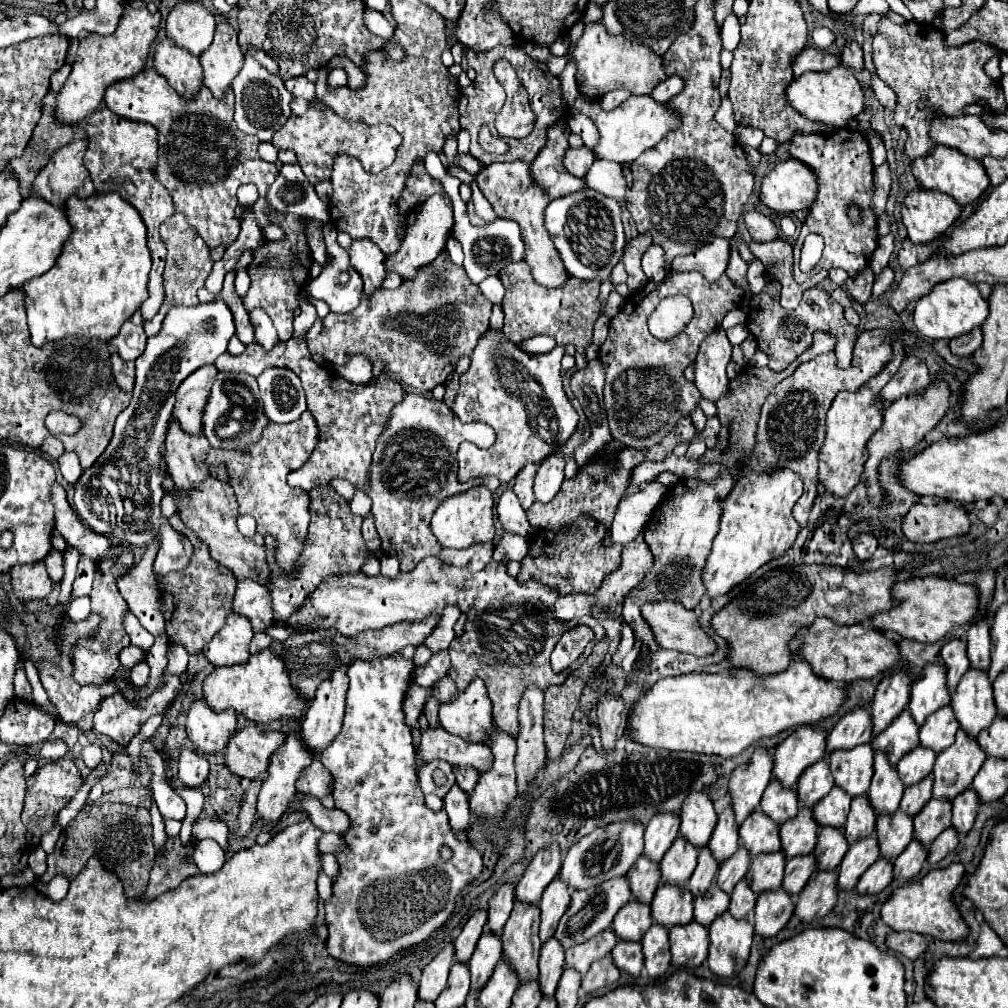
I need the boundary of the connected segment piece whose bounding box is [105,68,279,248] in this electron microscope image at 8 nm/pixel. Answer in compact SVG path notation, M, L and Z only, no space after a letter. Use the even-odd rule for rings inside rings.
M147 68L147 70L139 72L135 78L111 84L105 92L105 104L117 116L123 116L127 120L149 122L157 128L159 138L161 138L161 152L159 152L157 166L153 168L153 174L171 194L177 212L187 214L187 220L197 230L197 234L207 242L209 248L217 248L221 244L231 246L235 242L235 238L239 236L241 220L235 218L233 212L239 204L237 202L237 188L241 184L253 182L259 188L259 200L253 204L253 210L255 210L255 216L259 218L259 226L261 228L267 226L267 216L265 216L263 208L265 206L269 208L269 204L263 198L263 194L273 184L275 174L279 174L279 170L275 164L259 158L259 154L257 154L259 138L251 138L249 134L243 134L241 130L237 130L237 126L233 122L233 90L231 88L227 88L221 98L215 98L205 86L201 86L201 90L195 94L195 98L187 100L187 98L179 96L167 84L167 80L163 76L155 74L153 68Z

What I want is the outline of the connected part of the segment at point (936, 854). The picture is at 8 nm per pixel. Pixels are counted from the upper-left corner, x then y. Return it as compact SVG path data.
M953 826L945 828L945 830L933 840L933 844L931 844L931 848L929 848L929 858L927 858L927 860L929 860L931 864L937 864L941 858L945 858L949 852L955 850L957 842L959 842L959 836L957 836L955 828L953 828Z

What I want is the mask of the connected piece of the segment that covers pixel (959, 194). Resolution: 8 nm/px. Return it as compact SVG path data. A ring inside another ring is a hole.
M937 146L931 150L925 158L915 158L909 162L913 176L919 180L919 184L927 190L939 190L947 192L953 196L961 206L973 204L987 188L989 188L989 178L983 170L983 164L959 150L953 150L949 146Z

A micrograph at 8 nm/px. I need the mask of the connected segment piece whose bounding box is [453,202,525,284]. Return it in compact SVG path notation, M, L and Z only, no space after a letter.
M453 204L453 212L455 212L455 226L453 226L453 238L459 240L459 244L463 246L463 254L465 254L465 260L463 260L463 268L467 272L467 276L479 284L483 282L487 276L493 276L493 274L499 274L499 270L507 264L507 262L519 262L523 260L523 254L525 254L525 246L523 246L523 240L521 240L521 234L519 234L519 226L511 220L495 220L493 224L489 226L473 226L469 222L469 216L465 212L465 204Z

